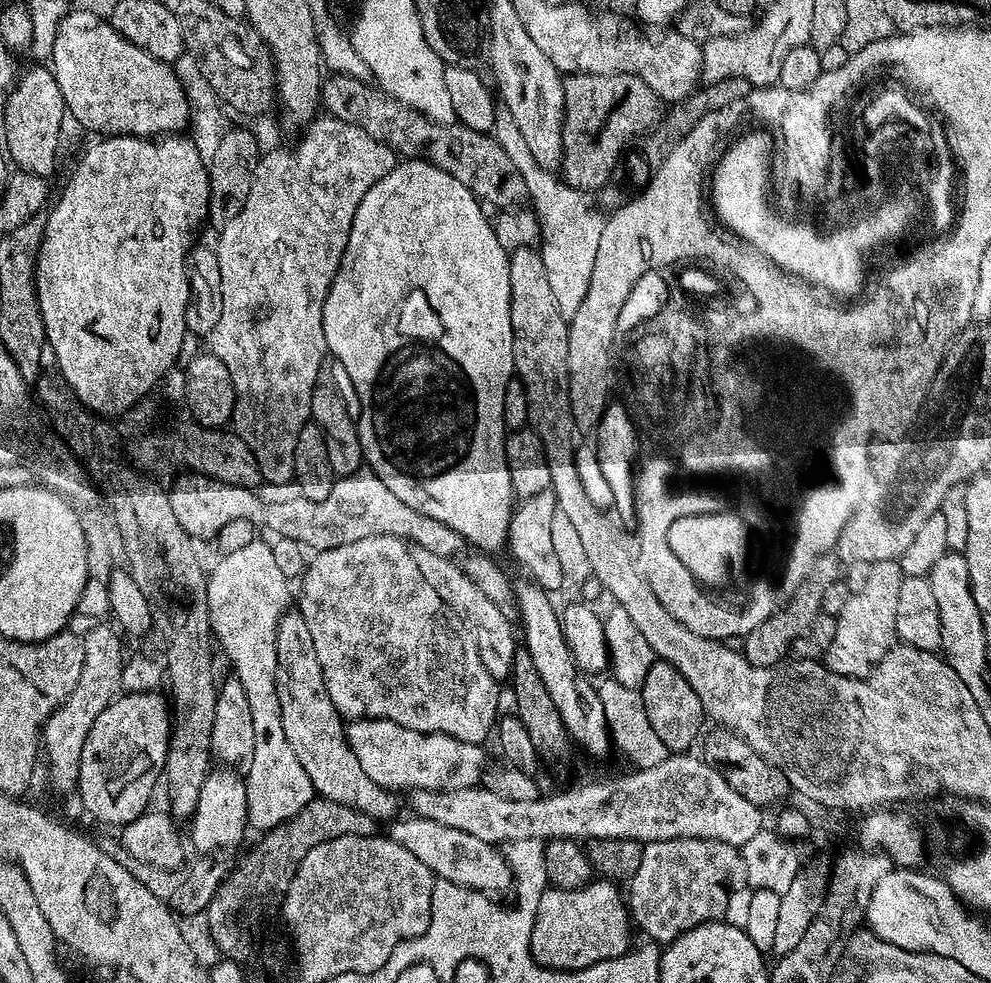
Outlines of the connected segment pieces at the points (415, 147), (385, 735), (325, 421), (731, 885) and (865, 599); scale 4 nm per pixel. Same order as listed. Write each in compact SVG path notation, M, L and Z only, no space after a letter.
M332 74L323 81L320 103L327 115L366 130L370 138L382 142L390 151L396 153L397 157L427 160L435 168L446 170L446 174L458 178L462 186L469 188L477 200L485 205L493 204L496 210L512 210L529 199L522 174L514 168L506 151L492 134L468 129L459 122L449 125L435 124L416 108L398 102L371 83L363 84L356 79L360 78L350 74Z
M353 720L347 725L346 739L358 766L379 788L399 790L462 790L481 783L484 748L462 742L441 732L419 732L389 720Z
M326 358L318 370L318 378L312 391L312 415L317 428L324 433L326 458L330 460L333 477L354 475L361 471L365 463L364 451L360 445L360 435L356 429L358 405L354 382L350 382L350 374L335 358Z
M674 838L670 841L650 841L640 850L640 859L632 872L632 879L626 884L626 907L630 920L645 932L649 941L661 946L672 943L683 932L688 932L709 920L721 919L732 900L736 888L744 888L744 863L740 857L740 848L727 845L726 842L707 840L706 838Z
M896 560L870 564L870 574L864 585L857 592L850 592L846 606L835 616L834 642L830 642L828 651L822 657L830 671L840 676L869 676L877 662L897 643L898 593L902 590L904 577Z

